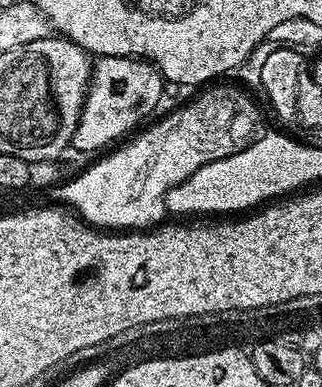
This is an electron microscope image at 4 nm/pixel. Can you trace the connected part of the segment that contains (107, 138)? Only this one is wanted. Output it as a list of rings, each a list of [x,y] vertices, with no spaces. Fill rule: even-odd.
[[[98,57],[90,71],[90,84],[86,87],[71,146],[82,153],[94,153],[105,145],[121,142],[122,135],[127,136],[132,131],[130,129],[155,109],[164,87],[166,83],[162,74],[143,58]]]

